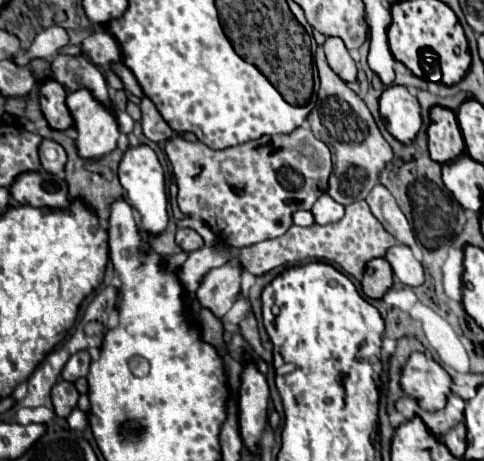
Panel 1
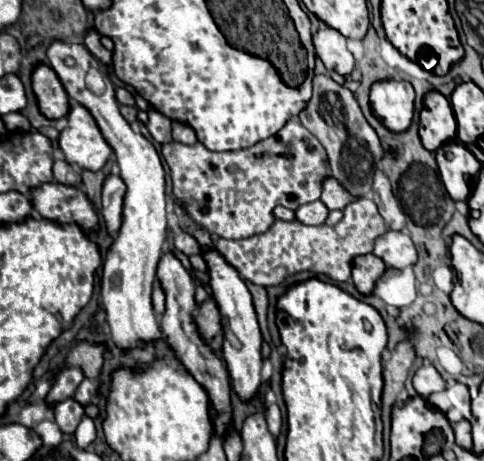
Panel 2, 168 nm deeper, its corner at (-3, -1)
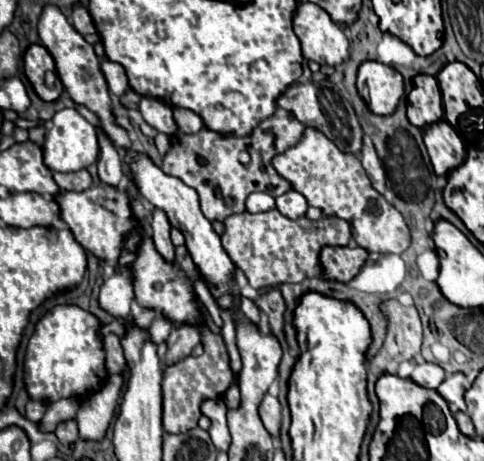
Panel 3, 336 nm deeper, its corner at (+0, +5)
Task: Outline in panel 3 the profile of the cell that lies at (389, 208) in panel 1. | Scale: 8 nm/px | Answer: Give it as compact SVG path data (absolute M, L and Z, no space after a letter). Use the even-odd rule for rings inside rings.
M364 144L364 146L362 146L360 162L362 162L368 178L372 180L372 186L374 186L378 192L384 192L384 190L386 190L386 174L384 174L382 162L380 162L380 158L376 156L376 150L374 150L372 144Z

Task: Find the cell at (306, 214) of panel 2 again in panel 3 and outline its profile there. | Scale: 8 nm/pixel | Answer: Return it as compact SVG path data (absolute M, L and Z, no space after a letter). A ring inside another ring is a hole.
M288 190L286 194L276 198L276 208L278 208L280 214L294 220L294 218L300 218L300 216L306 214L308 204L306 204L306 198L302 194L298 194L294 190Z

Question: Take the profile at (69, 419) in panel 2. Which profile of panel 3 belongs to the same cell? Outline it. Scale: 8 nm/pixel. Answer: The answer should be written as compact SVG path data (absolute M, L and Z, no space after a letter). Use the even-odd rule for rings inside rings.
M70 420L70 422L64 422L56 428L56 438L60 444L74 444L78 440L78 428L76 428L76 422Z

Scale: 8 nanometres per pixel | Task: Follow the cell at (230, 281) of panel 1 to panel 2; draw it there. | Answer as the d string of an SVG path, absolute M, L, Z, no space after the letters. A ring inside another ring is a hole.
M209 296L199 310L195 312L195 322L205 340L211 340L217 332L221 332L221 316L219 316L219 306L215 304L215 298Z

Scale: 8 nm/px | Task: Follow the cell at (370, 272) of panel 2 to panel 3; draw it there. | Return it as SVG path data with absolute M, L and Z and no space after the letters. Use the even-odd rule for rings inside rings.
M324 246L324 250L320 252L320 266L324 266L324 278L348 282L358 274L366 258L368 252L364 248Z

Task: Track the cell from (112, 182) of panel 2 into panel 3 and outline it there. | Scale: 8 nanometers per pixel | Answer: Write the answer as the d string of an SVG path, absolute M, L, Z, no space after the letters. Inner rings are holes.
M98 128L98 144L100 144L100 156L98 156L98 174L100 180L118 186L124 172L122 172L122 158L116 150L116 146L110 142L110 138Z

